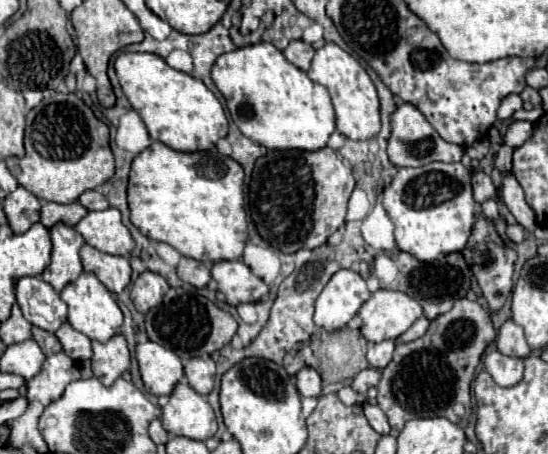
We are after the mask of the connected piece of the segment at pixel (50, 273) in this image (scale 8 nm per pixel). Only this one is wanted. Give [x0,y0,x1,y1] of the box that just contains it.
[43,223,85,291]

